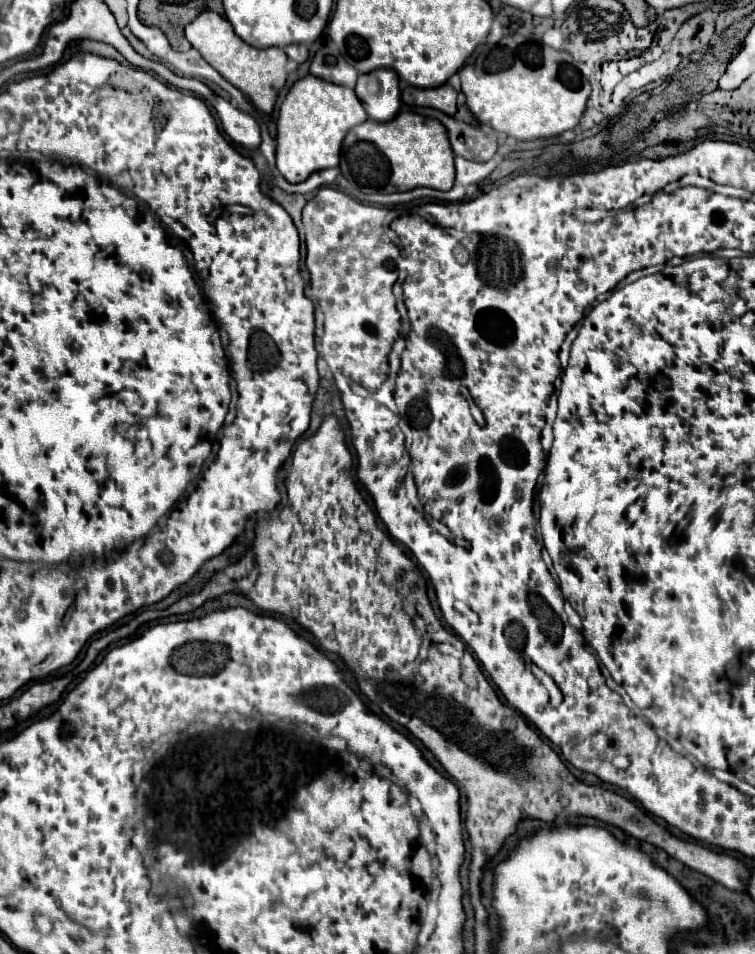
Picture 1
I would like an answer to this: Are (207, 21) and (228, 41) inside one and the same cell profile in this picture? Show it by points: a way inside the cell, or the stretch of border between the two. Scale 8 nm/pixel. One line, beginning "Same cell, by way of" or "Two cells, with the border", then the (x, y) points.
Same cell, by way of (212, 37)

